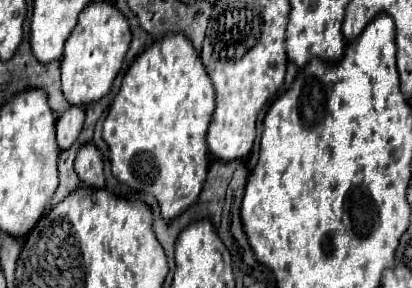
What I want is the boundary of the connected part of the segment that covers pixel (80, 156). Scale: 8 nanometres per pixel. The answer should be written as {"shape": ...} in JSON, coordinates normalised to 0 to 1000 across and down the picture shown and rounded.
{"shape":[[[199,500],[184,535],[184,604],[199,639],[223,653],[252,653],[252,583],[248,583],[248,528],[223,500]]]}

